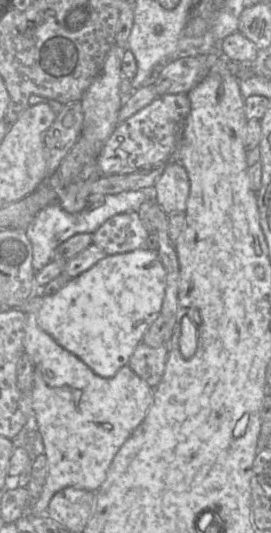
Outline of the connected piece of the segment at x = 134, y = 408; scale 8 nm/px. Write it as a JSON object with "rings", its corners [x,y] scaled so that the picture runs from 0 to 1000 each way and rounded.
{"rings":[[[96,587],[89,655],[125,685],[118,769],[129,777],[173,861],[173,895],[114,964],[170,964],[192,932],[247,914],[354,923],[395,895],[410,867],[458,829],[535,784],[568,745],[568,728],[472,685],[406,709],[354,704],[288,670],[229,653],[140,608],[137,591]]]}

